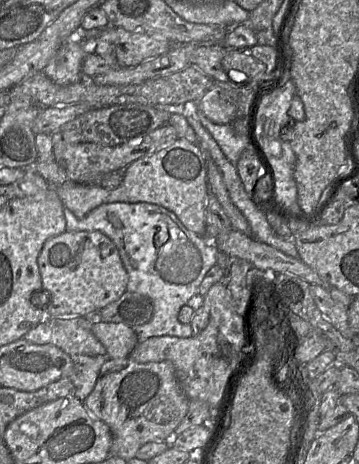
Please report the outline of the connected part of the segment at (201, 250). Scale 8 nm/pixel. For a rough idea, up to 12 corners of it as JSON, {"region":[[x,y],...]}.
{"region":[[102,204],[69,232],[116,245],[127,291],[151,300],[150,337],[189,338],[178,313],[217,262],[168,209]]}

